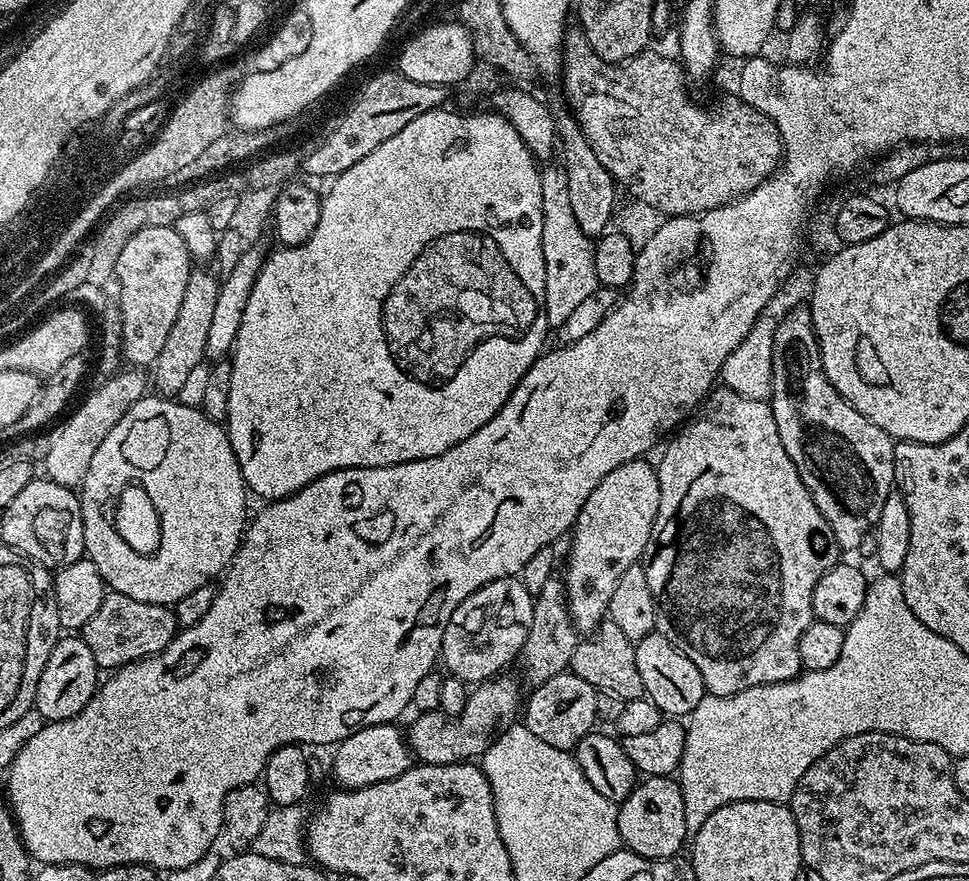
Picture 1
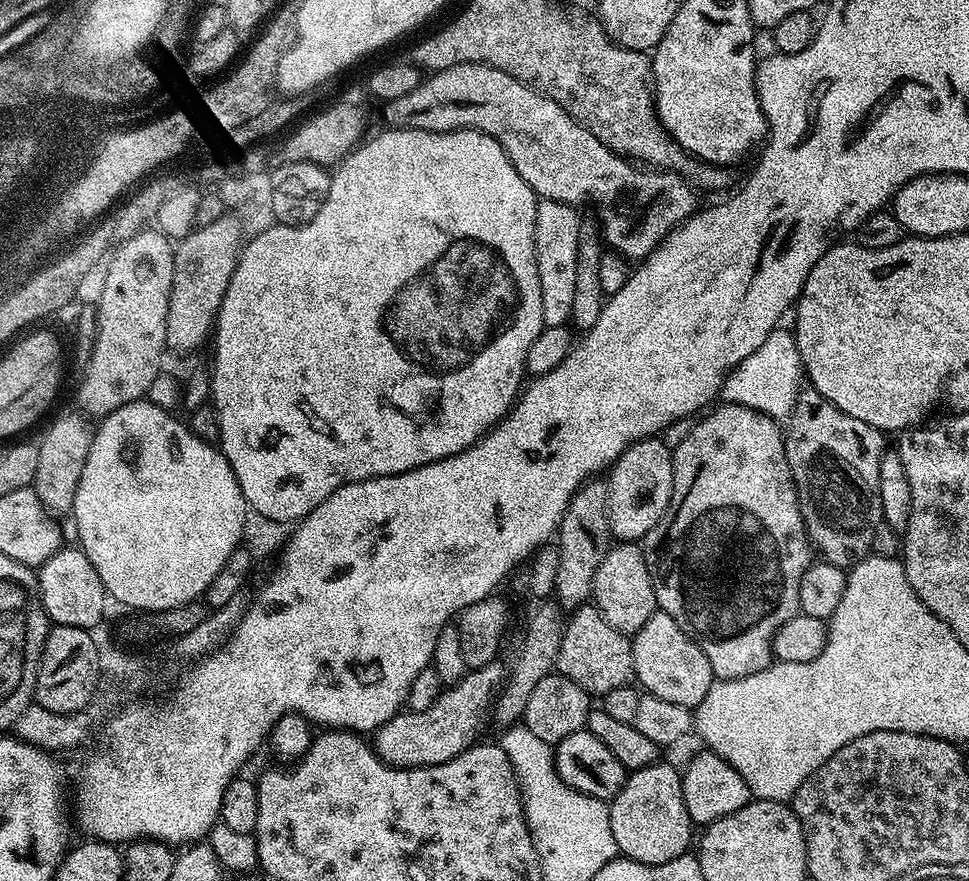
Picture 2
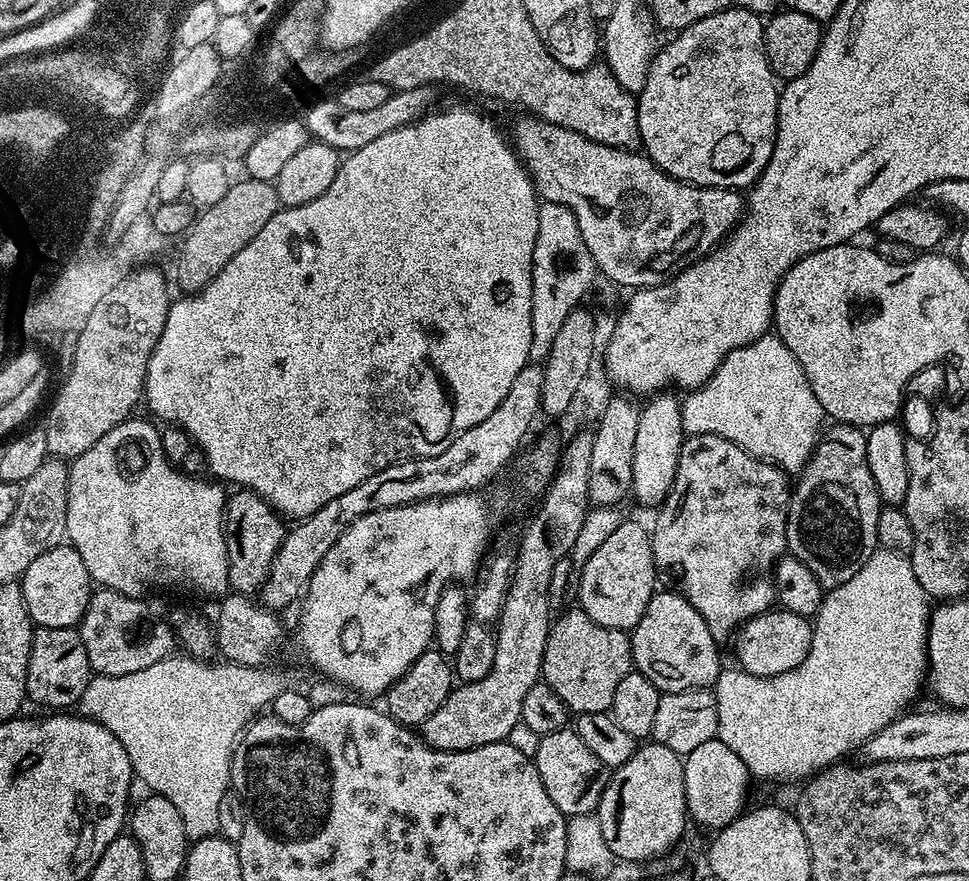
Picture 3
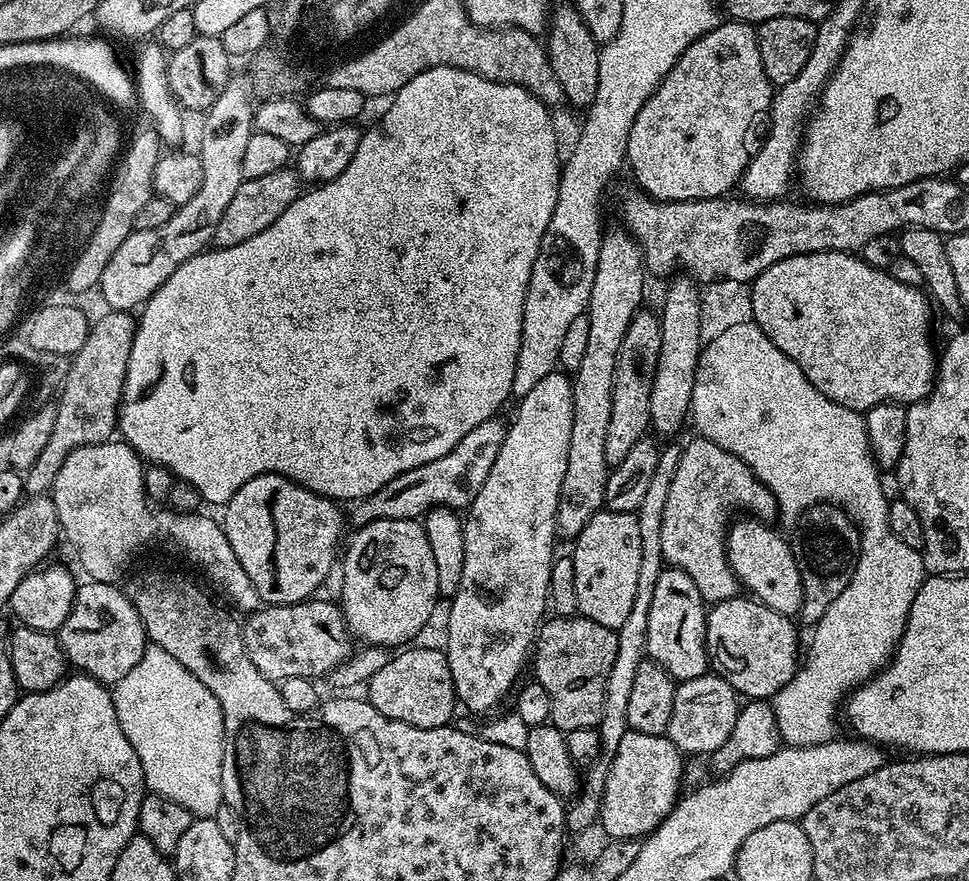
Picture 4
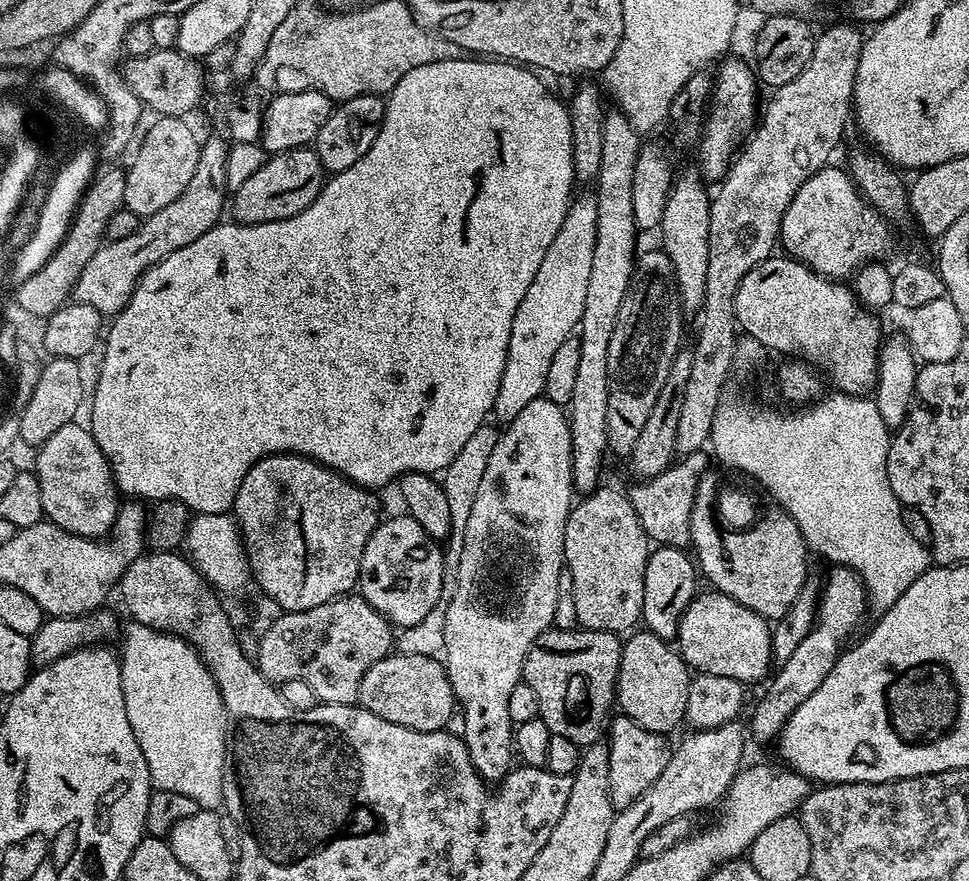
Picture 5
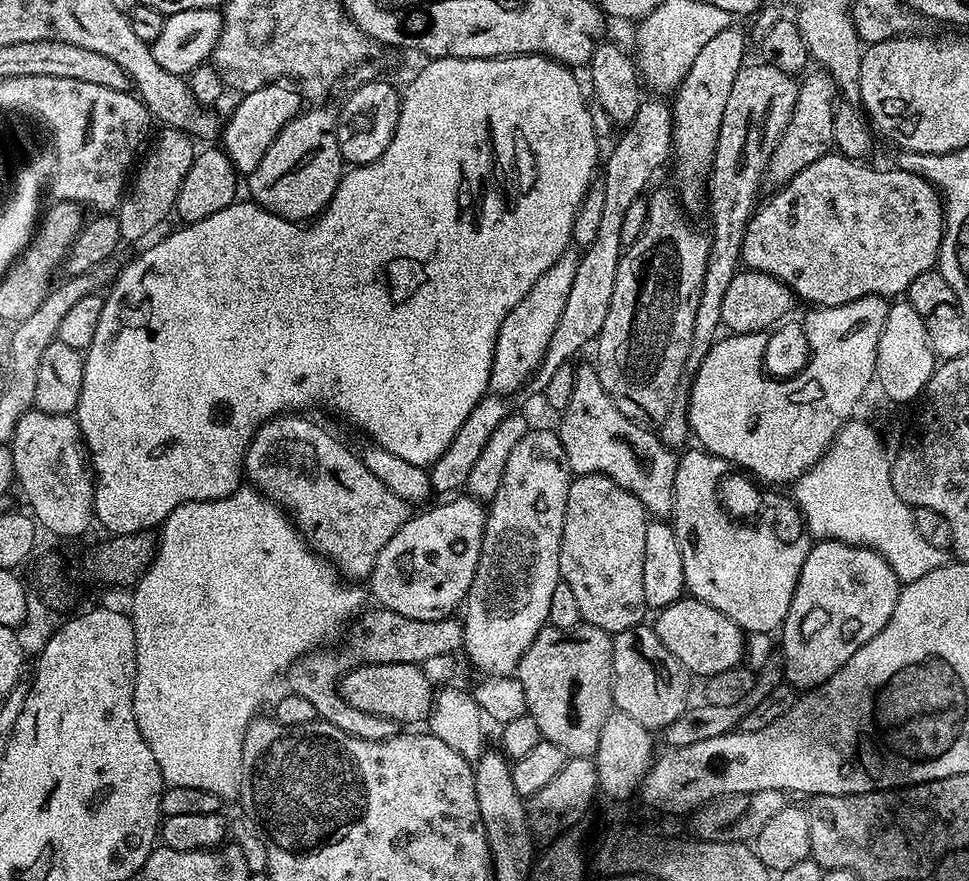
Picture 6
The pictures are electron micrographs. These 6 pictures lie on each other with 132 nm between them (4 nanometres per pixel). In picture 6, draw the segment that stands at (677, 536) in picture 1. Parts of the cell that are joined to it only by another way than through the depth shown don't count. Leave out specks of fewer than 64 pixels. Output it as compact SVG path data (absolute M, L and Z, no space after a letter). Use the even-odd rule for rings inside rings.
M591 363L576 368L574 394L570 394L570 402L564 408L559 420L558 435L562 442L562 450L566 454L569 473L585 476L600 472L603 476L609 476L614 482L618 482L618 486L634 493L638 502L642 502L644 511L653 517L664 518L671 513L677 453L670 450L651 427L636 424L630 418L626 418L626 414L617 410Z

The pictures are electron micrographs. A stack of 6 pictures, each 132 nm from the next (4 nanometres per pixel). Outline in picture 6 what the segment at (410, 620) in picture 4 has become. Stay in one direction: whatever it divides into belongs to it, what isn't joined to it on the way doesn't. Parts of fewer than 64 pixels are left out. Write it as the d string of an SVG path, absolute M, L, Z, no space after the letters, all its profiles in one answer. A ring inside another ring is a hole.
M460 494L445 500L448 500L445 504L433 503L417 511L420 512L417 516L416 513L409 515L407 522L398 530L398 534L394 534L394 538L390 538L386 546L382 546L370 577L372 592L376 595L375 603L379 607L389 608L398 614L406 614L406 618L443 620L451 617L455 613L452 611L455 608L457 611L463 605L470 590L470 582L474 582L474 570L478 566L478 554L482 550L482 534L488 513L479 499L468 494Z

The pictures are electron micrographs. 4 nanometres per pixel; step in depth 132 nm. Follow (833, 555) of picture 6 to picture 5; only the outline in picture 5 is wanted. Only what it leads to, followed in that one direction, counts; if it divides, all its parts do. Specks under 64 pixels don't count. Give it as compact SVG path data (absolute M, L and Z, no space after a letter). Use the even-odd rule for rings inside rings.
M843 566L833 567L831 571L828 581L825 579L822 584L820 607L816 609L816 624L810 630L810 634L806 634L805 641L794 650L789 661L779 665L775 671L776 676L774 674L771 677L772 682L752 710L748 732L760 742L775 741L785 722L789 720L790 714L810 698L810 694L814 694L818 686L822 686L826 674L830 674L834 662L845 647L844 639L859 626L860 619L863 618L864 612L866 613L868 595L860 575Z

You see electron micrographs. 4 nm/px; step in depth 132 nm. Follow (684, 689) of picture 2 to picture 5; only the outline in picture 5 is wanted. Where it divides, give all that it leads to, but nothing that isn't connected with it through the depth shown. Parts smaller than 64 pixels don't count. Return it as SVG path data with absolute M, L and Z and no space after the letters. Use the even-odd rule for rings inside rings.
M656 546L649 551L642 590L642 610L644 611L642 624L647 631L663 640L675 641L676 631L680 629L682 614L692 601L692 597L698 592L696 576L698 580L697 565L685 549Z

